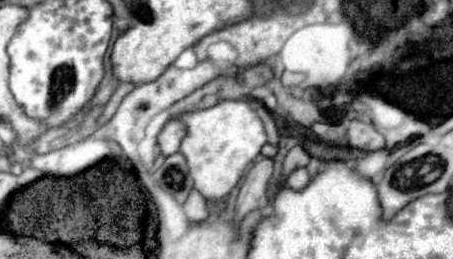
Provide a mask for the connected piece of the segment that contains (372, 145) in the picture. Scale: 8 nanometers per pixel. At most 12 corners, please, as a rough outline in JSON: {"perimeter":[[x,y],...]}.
{"perimeter":[[353,119],[347,131],[351,147],[379,151],[383,135],[363,119]]}

